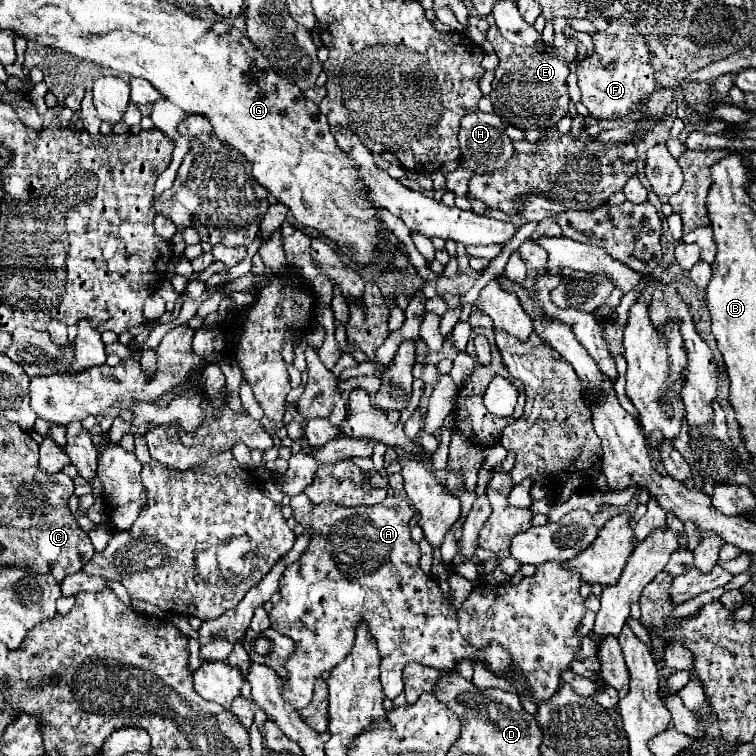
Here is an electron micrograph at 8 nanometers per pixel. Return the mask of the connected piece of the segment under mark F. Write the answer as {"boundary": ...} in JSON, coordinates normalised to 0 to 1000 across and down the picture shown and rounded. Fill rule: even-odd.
{"boundary":[[[820,3],[820,8],[812,8],[812,21],[823,21],[823,26],[804,26],[804,37],[788,48],[788,71],[778,79],[770,79],[762,95],[772,140],[796,164],[831,153],[836,140],[844,140],[849,130],[868,119],[862,79],[852,56],[852,45],[847,45],[847,21],[833,21],[833,3]],[[802,85],[812,85],[817,90],[802,93]]]}

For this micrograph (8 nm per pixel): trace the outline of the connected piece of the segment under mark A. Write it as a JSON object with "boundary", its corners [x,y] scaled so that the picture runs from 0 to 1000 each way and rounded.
{"boundary":[[[394,653],[384,661],[384,669],[392,688],[399,696],[410,696],[413,714],[397,741],[376,754],[376,765],[370,767],[373,794],[357,807],[354,815],[357,828],[365,836],[386,844],[394,852],[392,862],[378,876],[378,884],[384,889],[381,918],[376,913],[376,926],[381,926],[392,939],[399,939],[410,931],[415,905],[426,894],[426,889],[439,886],[466,862],[468,836],[479,823],[487,825],[492,841],[500,849],[500,860],[505,868],[505,915],[516,926],[529,918],[532,886],[542,876],[582,884],[587,889],[603,886],[608,870],[632,870],[656,892],[675,881],[675,865],[664,854],[651,852],[646,854],[646,860],[630,860],[606,836],[603,804],[587,791],[579,770],[561,759],[556,751],[556,722],[542,712],[542,685],[548,683],[548,669],[540,667],[540,661],[516,653],[508,664],[495,669],[455,672],[442,664],[413,667],[405,653]]]}

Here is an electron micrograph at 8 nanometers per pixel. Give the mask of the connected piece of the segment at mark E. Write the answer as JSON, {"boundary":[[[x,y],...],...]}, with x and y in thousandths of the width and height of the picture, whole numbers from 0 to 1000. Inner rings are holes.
{"boundary":[[[644,21],[647,29],[643,53],[653,61],[659,71],[656,103],[651,108],[648,132],[653,138],[653,148],[667,156],[667,164],[677,164],[688,172],[722,172],[733,169],[751,151],[751,85],[759,82],[763,65],[758,57],[743,63],[733,63],[728,58],[712,56],[704,63],[685,63],[664,50],[652,21]]]}

